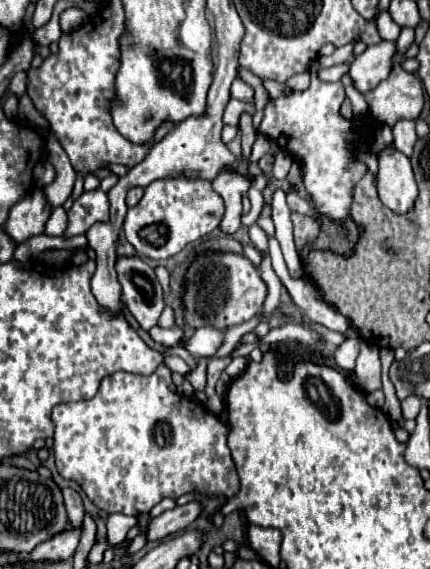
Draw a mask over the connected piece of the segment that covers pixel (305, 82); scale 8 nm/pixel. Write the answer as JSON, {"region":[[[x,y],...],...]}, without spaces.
{"region":[[[300,73],[296,77],[292,77],[292,81],[288,81],[288,87],[292,87],[292,91],[304,91],[310,87],[310,73]]]}

